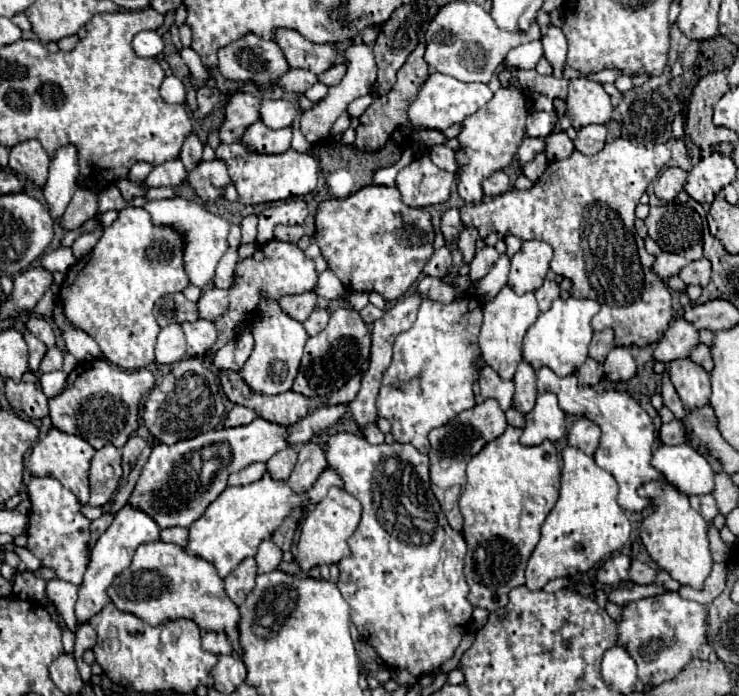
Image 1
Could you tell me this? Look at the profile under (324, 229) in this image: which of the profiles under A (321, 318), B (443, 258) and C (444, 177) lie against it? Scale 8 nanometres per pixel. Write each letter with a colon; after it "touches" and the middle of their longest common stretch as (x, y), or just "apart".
A: apart
B: touches (427, 261)
C: touches (405, 203)

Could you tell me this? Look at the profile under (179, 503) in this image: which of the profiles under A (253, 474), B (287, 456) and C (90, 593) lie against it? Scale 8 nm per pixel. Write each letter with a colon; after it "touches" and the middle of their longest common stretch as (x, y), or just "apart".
A: touches (242, 469)
B: touches (277, 452)
C: touches (145, 513)

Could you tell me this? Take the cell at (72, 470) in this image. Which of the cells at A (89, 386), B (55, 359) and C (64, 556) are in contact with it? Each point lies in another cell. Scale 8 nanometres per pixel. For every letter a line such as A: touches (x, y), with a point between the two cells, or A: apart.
A: touches (75, 435)
B: apart
C: touches (61, 485)

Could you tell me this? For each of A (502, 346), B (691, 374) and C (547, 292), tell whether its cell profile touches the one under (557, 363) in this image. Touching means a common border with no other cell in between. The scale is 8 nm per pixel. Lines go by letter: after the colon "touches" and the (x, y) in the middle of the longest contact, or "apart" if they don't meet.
A: touches (525, 334)
B: apart
C: touches (551, 304)

